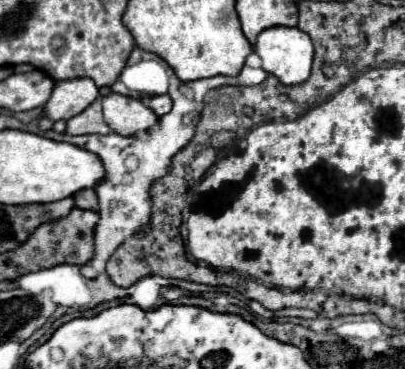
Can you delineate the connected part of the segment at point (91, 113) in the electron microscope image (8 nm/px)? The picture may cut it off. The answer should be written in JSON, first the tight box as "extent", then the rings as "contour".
{"extent":[66,100,110,134],"contour":[[[94,100],[84,112],[66,122],[66,134],[110,134],[110,126],[102,118],[100,100]]]}

